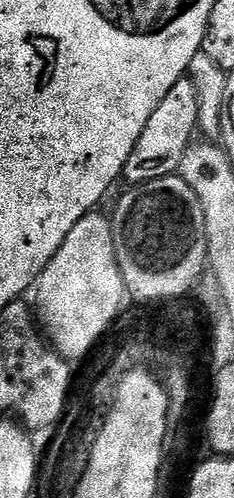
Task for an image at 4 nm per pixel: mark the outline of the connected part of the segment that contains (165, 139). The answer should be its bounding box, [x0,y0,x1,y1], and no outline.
[123,76,199,184]

